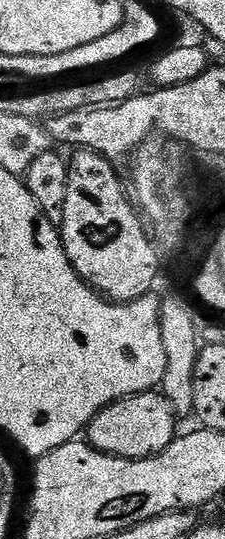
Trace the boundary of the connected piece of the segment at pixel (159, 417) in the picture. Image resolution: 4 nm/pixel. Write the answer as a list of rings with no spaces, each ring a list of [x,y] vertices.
[[[160,390],[144,391],[117,403],[107,405],[92,419],[87,428],[87,439],[92,447],[108,455],[124,459],[146,459],[163,453],[179,434],[179,417]]]

